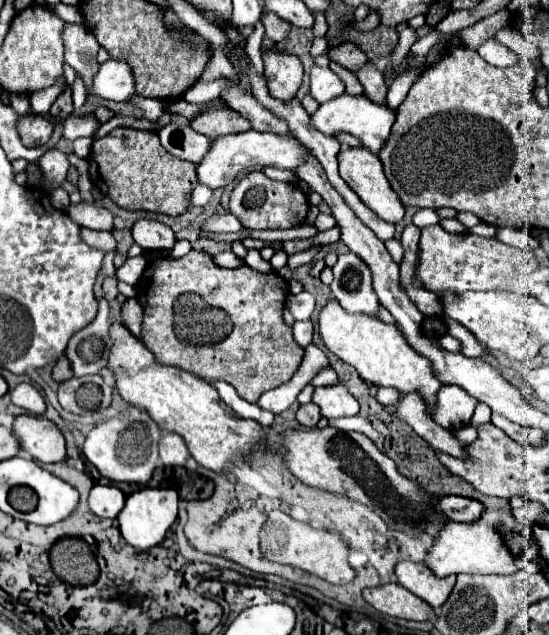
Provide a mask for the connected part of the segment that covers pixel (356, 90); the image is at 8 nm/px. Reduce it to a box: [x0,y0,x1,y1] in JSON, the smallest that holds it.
[330,62,364,96]

